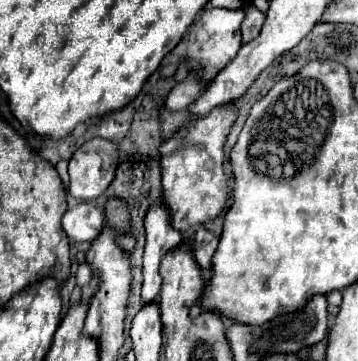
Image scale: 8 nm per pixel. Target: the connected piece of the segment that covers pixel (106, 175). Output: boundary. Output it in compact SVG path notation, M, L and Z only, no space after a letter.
M94 138L80 146L70 164L70 188L68 194L78 200L96 200L100 198L110 182L116 176L118 168L118 144Z

